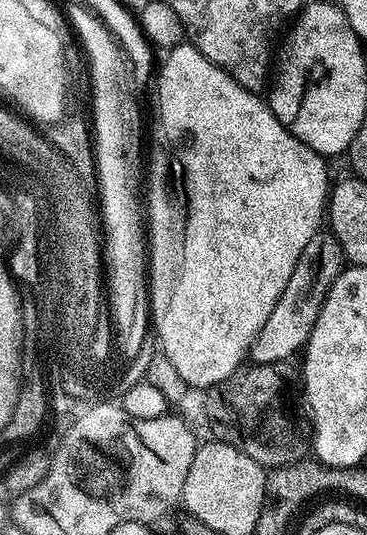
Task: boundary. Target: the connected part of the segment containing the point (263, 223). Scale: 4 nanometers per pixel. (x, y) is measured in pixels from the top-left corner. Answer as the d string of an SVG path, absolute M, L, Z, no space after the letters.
M183 42L177 48L169 49L165 56L166 61L163 64L161 61L156 72L156 91L162 95L162 120L166 120L166 132L170 132L184 166L186 189L190 196L190 232L186 240L186 272L182 272L182 284L178 284L174 304L170 304L170 312L166 315L164 326L156 336L158 340L162 340L161 355L168 357L172 366L176 366L180 378L184 378L184 382L191 389L209 390L243 367L244 361L250 355L250 347L256 334L260 334L264 322L268 322L268 314L272 314L276 302L280 302L280 294L284 294L284 286L288 286L288 278L292 278L292 270L296 270L296 262L300 262L304 246L308 246L308 242L312 242L312 238L323 227L324 213L328 208L327 161L307 144L297 140L277 120L265 99L259 98L247 88L241 88L224 69L217 68L208 58L204 58L204 54L200 54L200 50L193 44Z

